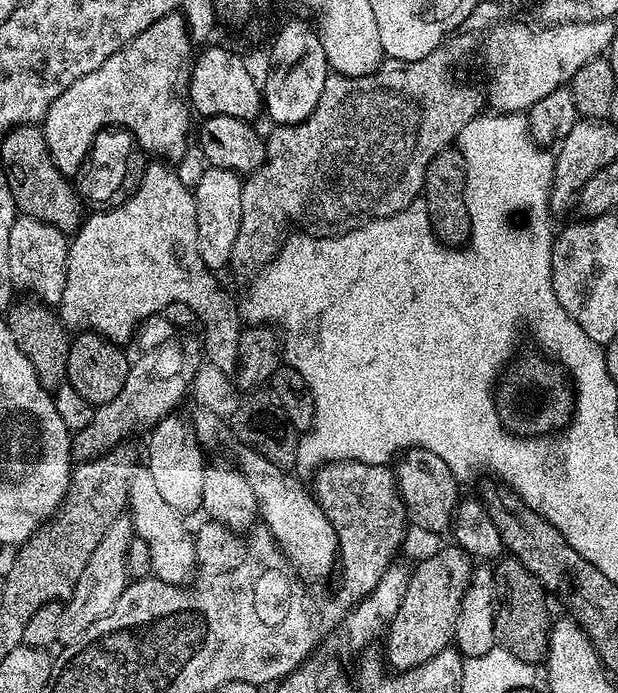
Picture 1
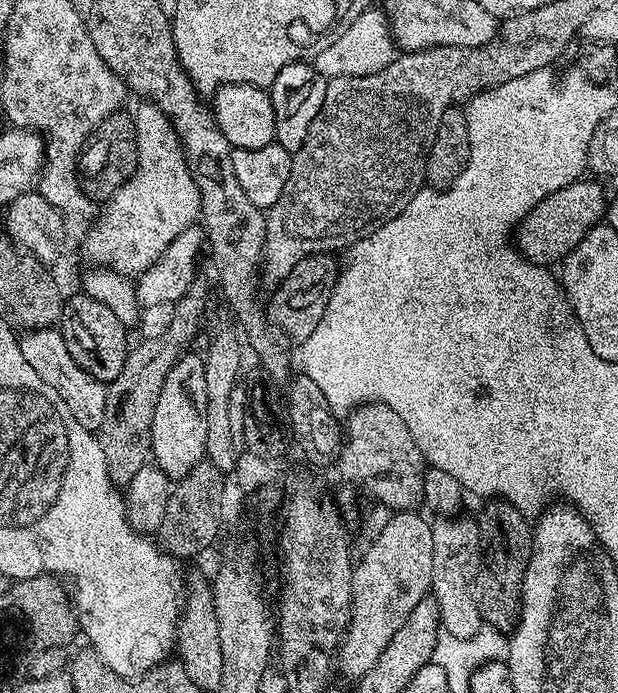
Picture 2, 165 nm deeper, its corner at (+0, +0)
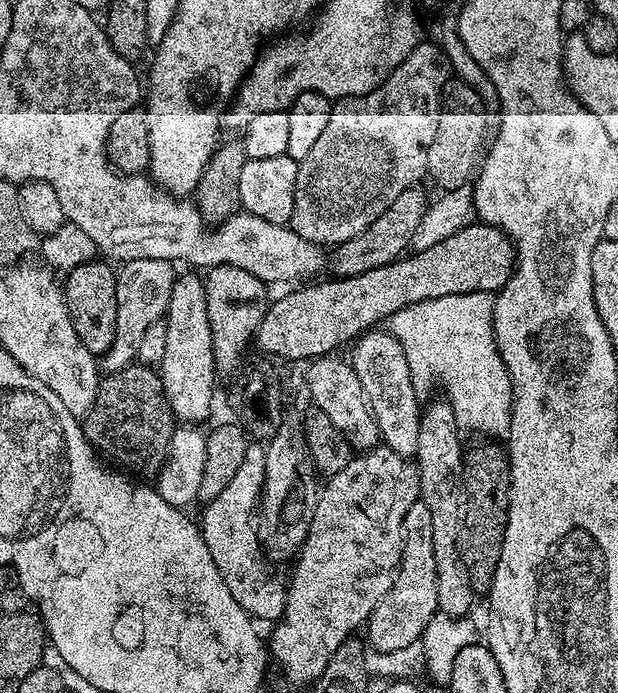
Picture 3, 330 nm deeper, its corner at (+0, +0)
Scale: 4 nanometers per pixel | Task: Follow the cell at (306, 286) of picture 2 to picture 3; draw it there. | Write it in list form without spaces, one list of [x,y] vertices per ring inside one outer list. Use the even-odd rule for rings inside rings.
[[[417,186],[402,190],[402,194],[398,194],[398,198],[394,198],[392,207],[382,213],[369,228],[362,230],[360,236],[335,245],[330,252],[331,275],[339,278],[366,274],[366,270],[374,270],[378,266],[392,264],[401,259],[409,251],[412,238],[418,228],[418,222],[426,214],[430,203],[430,196],[427,196],[422,189],[423,187]]]

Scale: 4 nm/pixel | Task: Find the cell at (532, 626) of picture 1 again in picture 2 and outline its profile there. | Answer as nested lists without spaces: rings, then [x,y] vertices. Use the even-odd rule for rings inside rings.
[[[492,498],[485,504],[488,505],[478,515],[480,550],[483,555],[479,557],[478,567],[470,583],[481,621],[489,628],[508,634],[520,619],[520,595],[524,585],[524,571],[532,556],[533,529],[529,517],[510,502]]]

